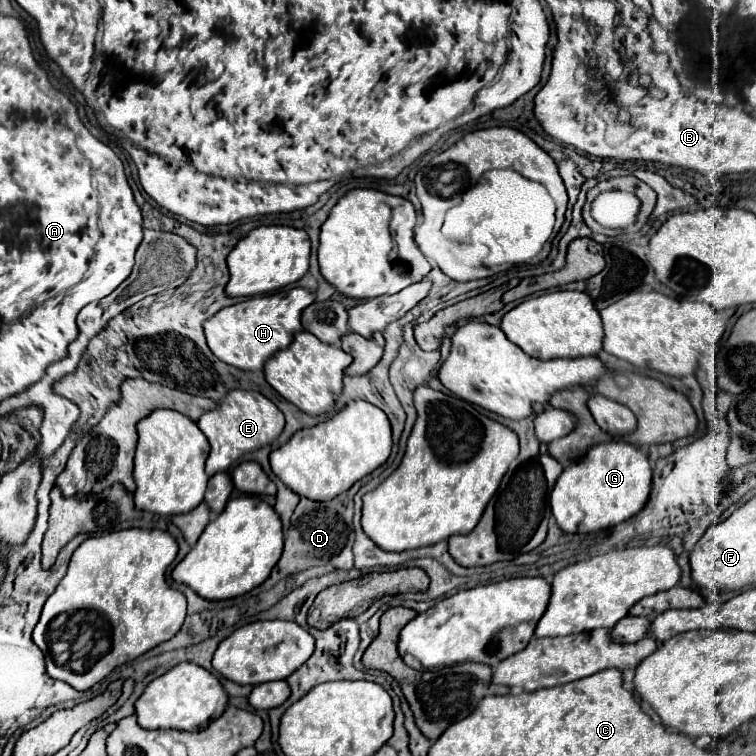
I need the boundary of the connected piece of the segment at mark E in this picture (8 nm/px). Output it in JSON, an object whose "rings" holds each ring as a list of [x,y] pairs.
{"rings":[[[235,389],[223,397],[217,409],[203,413],[197,425],[211,443],[211,453],[207,459],[207,475],[211,477],[219,471],[229,471],[233,463],[239,461],[243,455],[271,445],[281,435],[285,427],[285,417],[277,409],[277,405],[269,401],[265,395],[257,391]]]}

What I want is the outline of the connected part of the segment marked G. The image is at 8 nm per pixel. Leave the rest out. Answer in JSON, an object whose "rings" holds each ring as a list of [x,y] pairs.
{"rings":[[[623,441],[599,443],[559,475],[551,493],[551,511],[565,533],[595,533],[615,527],[643,509],[651,491],[651,467],[647,455]]]}

